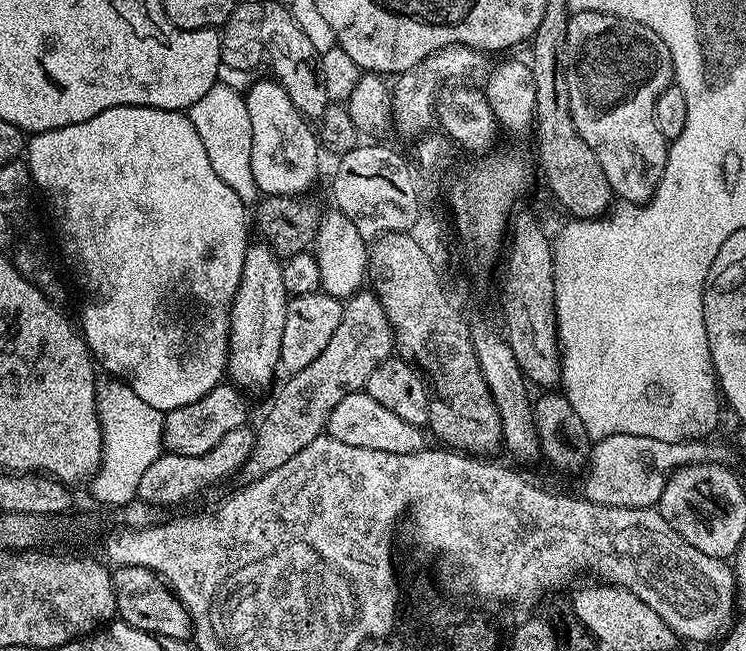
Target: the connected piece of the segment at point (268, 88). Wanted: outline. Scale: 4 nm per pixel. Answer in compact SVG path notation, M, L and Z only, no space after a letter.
M267 79L252 82L244 94L252 122L252 172L263 195L303 195L318 176L322 157L319 139L307 117L301 115L290 101L285 88L275 79Z

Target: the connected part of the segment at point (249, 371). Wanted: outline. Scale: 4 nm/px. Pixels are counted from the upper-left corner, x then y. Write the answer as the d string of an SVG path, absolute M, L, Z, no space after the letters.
M267 242L249 243L242 278L230 309L227 379L241 390L264 388L278 373L282 330L286 330L289 295L283 282L281 261Z

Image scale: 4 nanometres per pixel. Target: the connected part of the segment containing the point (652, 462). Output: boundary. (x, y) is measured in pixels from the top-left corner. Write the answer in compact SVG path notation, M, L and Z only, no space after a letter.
M614 434L607 436L601 440L595 441L591 445L590 459L587 461L586 471L584 476L584 492L582 491L583 499L601 504L602 506L618 506L619 508L656 508L662 498L662 490L666 490L666 482L680 468L684 468L688 464L724 464L727 461L728 448L724 444L707 444L707 439L701 438L698 440L679 440L678 442L666 442L658 438L642 438L638 434Z

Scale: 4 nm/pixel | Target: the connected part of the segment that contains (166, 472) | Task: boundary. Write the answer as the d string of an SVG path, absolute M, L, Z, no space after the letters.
M245 426L230 430L230 434L226 434L226 438L222 438L222 442L218 442L218 446L214 446L214 450L206 450L206 454L183 456L173 452L164 452L154 462L150 462L150 466L146 469L146 474L142 474L142 482L138 482L136 495L143 503L149 506L161 504L162 507L168 508L171 504L184 504L191 496L196 496L199 492L206 491L211 484L216 484L219 480L226 479L227 476L235 477L239 473L241 466L250 458L255 441L255 431L251 427Z

